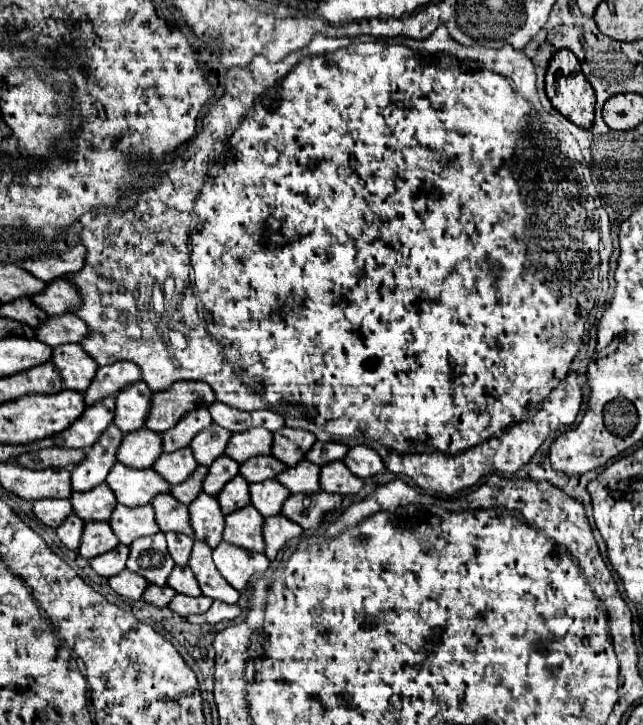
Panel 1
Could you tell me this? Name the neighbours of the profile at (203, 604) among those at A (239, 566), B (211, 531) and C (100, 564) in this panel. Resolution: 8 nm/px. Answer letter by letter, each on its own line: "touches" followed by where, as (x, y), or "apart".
A: apart
B: apart
C: apart

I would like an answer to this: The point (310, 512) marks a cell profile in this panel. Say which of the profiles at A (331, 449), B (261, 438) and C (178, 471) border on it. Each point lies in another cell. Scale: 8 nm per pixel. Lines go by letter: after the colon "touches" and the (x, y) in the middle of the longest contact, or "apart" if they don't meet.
A: apart
B: apart
C: apart

